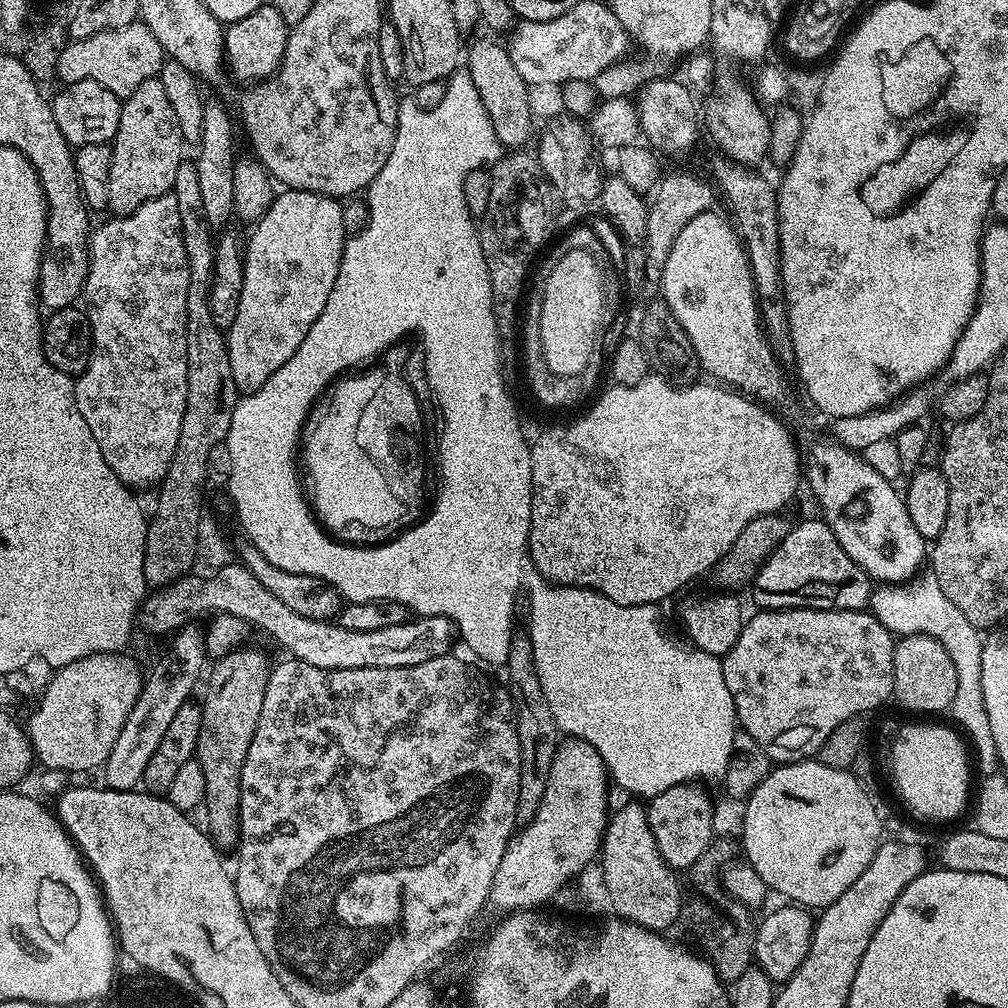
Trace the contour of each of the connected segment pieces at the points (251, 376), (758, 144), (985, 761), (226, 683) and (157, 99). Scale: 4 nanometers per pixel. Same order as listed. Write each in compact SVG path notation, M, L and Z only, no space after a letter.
M284 190L281 193L281 196L279 193L273 199L272 204L265 210L263 216L255 221L253 228L256 229L249 234L248 238L246 236L246 243L243 245L244 277L242 278L241 297L238 301L238 310L234 322L226 331L230 370L234 374L237 389L244 394L258 391L270 378L270 374L274 374L274 370L286 366L286 362L290 362L290 358L296 353L298 346L302 346L302 338L306 338L306 334L310 334L310 326L314 326L314 322L318 322L318 314L322 314L322 310L326 306L326 298L330 298L330 290L334 290L334 282L338 278L338 266L342 262L342 254L344 253L346 239L344 212L340 209L341 201L337 197L323 196L317 192L307 192L306 190Z
M728 84L708 104L708 109L703 109L702 120L706 125L706 132L712 135L712 140L721 148L719 150L729 160L739 164L756 166L768 155L770 142L769 113L765 105L758 99L757 93L751 87L743 88L740 84Z
M924 575L911 582L877 587L872 594L870 611L878 618L878 622L887 624L897 637L926 634L942 642L942 646L946 646L946 654L950 654L950 662L954 662L954 674L958 674L958 690L954 690L950 716L961 724L959 727L963 735L970 742L972 739L974 758L975 761L976 758L978 760L980 774L985 777L999 773L1000 759L994 743L994 734L990 734L990 714L986 714L986 698L982 698L984 640L977 628L970 626L962 610L958 610L958 606L954 606L954 602L950 602L950 598L942 594L935 576Z
M239 646L217 659L206 676L208 686L201 703L202 725L199 730L196 759L205 780L204 811L208 814L206 830L221 850L232 849L239 843L239 805L241 772L253 749L252 736L260 718L262 702L270 671L265 654L248 646Z
M158 78L142 82L134 94L120 105L120 121L115 140L110 144L110 190L108 208L116 214L138 210L140 204L171 193L174 174L182 163L186 143L178 126L177 115Z

